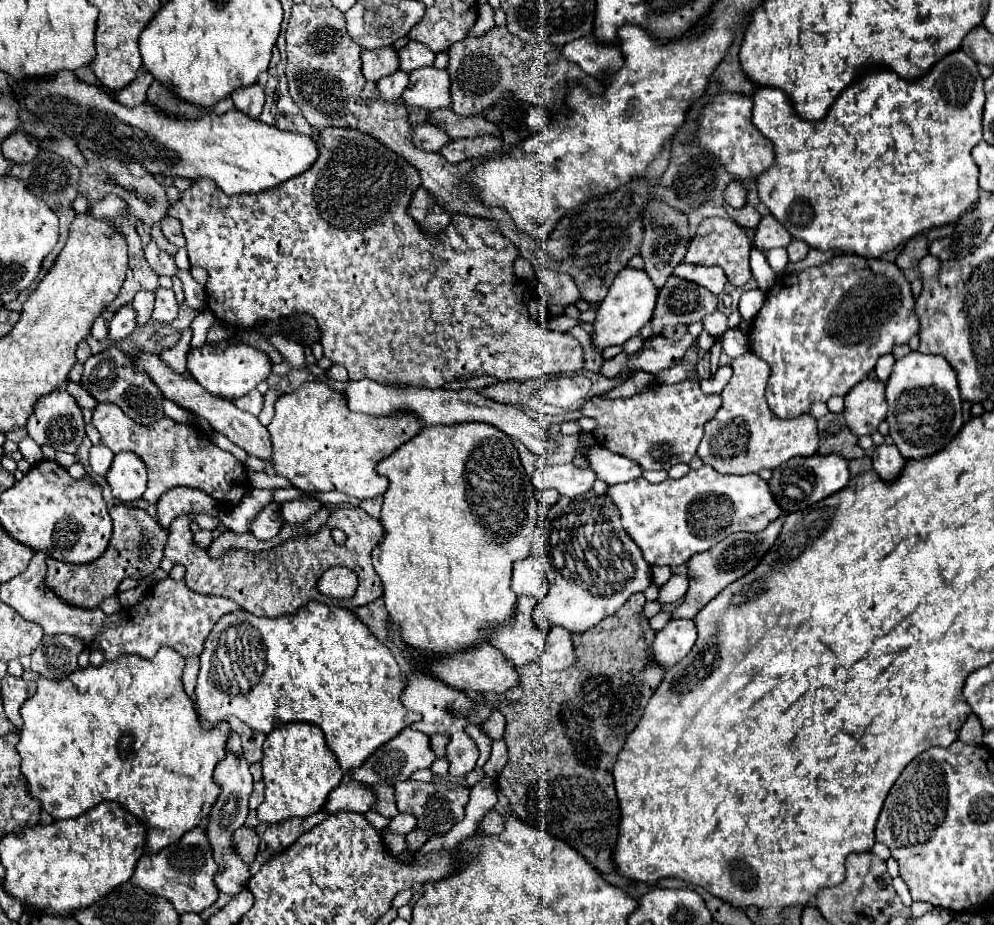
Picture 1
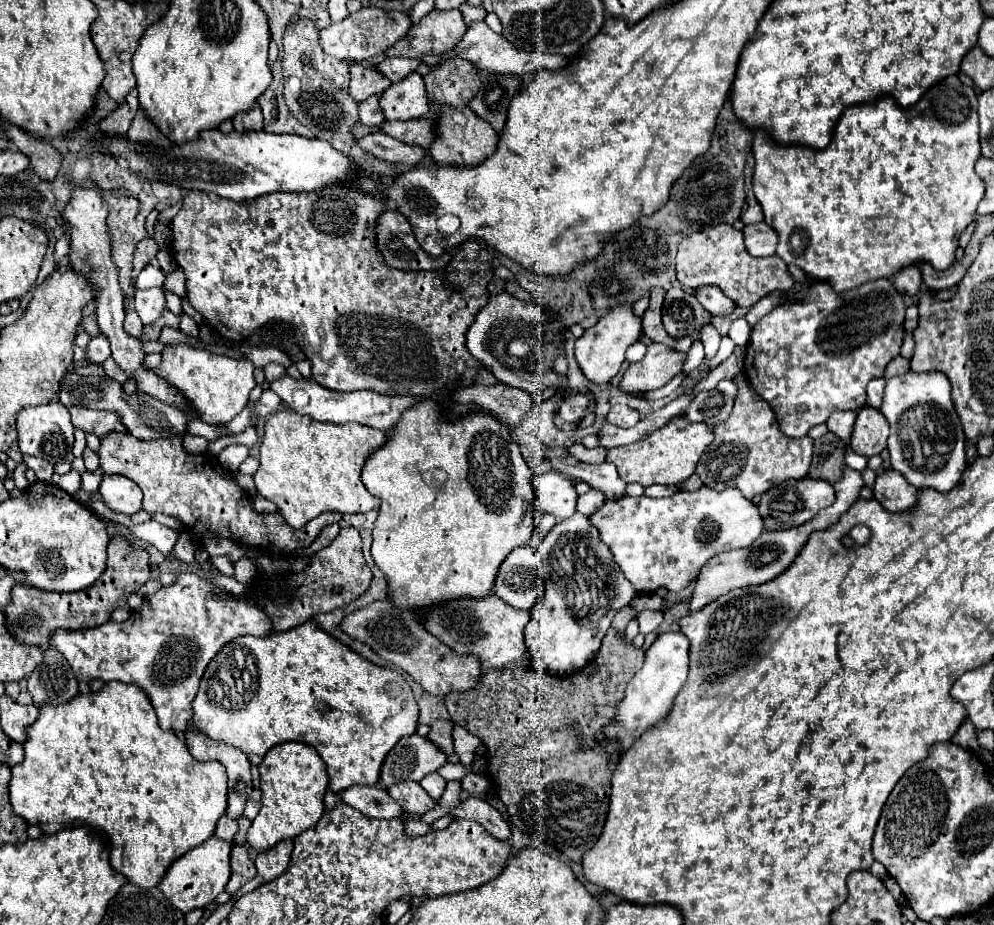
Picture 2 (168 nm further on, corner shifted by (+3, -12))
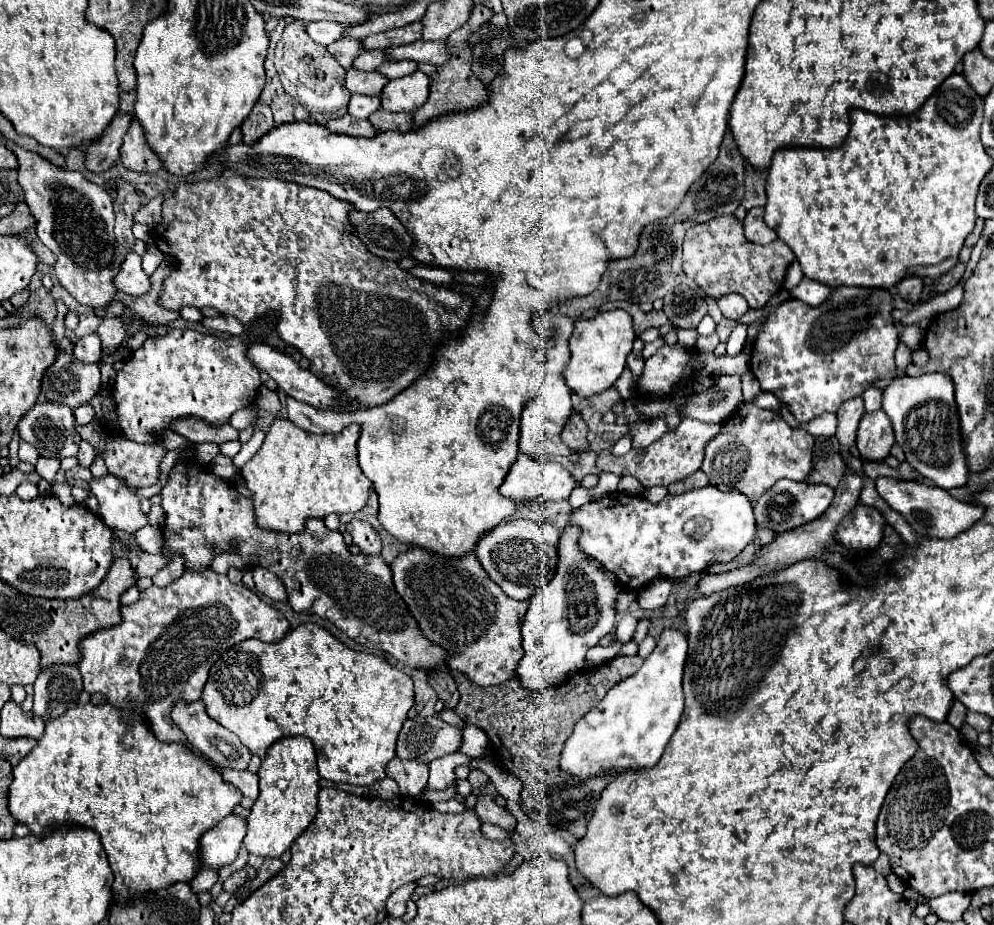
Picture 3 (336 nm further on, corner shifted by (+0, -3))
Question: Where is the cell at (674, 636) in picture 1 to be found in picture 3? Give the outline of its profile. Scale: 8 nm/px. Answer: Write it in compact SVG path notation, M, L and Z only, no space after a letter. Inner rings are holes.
M666 627L640 671L614 685L606 697L578 721L562 749L560 767L570 775L592 777L608 769L620 773L628 767L656 765L676 731L684 709L682 673L686 651L686 637L678 629Z

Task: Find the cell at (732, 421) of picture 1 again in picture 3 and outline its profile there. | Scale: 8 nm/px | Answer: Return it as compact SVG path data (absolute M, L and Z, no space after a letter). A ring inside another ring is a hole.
M746 403L722 425L720 433L708 441L702 471L708 475L710 485L724 491L738 489L756 503L758 497L782 477L804 481L812 469L812 449L814 437L806 429L790 427L772 409Z

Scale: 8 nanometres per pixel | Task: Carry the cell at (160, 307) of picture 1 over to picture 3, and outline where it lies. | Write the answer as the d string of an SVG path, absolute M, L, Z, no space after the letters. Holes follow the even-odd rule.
M130 251L122 263L122 273L118 273L118 289L132 295L142 297L150 291L150 277L142 271L142 257Z

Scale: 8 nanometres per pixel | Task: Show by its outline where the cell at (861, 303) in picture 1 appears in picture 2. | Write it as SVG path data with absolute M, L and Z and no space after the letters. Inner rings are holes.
M873 280L843 294L837 294L827 282L813 282L805 300L785 302L759 320L747 348L745 376L755 392L773 408L783 434L803 438L809 428L827 422L831 412L861 410L865 406L867 384L873 378L881 378L885 366L899 356L905 336L903 320L903 296L895 290L891 280Z

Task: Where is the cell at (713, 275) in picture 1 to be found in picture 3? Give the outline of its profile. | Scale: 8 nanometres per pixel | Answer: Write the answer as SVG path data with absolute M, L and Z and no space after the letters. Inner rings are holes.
M728 293L728 295L718 297L718 307L720 307L720 311L722 311L724 317L736 319L736 321L738 321L740 315L748 309L746 299L744 299L742 295L738 295L738 293Z

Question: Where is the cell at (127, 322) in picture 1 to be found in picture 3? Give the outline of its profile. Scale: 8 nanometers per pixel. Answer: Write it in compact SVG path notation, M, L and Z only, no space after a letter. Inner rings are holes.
M96 333L84 335L78 339L76 349L74 349L74 357L82 363L98 363L102 357L102 341Z

